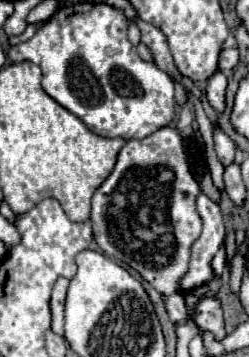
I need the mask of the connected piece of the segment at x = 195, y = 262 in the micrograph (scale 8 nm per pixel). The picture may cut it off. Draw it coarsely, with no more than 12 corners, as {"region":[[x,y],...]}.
{"region":[[196,196],[202,232],[190,248],[178,294],[214,278],[210,262],[226,236],[218,204]]}

